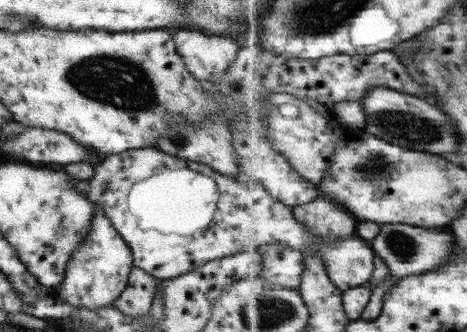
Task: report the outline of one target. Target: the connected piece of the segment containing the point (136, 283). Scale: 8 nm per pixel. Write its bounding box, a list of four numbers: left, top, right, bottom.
[112,267,158,316]

